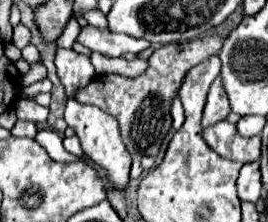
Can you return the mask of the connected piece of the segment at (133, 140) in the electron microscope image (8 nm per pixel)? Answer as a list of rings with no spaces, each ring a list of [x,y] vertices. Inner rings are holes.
[[[206,36],[190,42],[178,42],[178,44],[166,44],[154,50],[154,54],[148,58],[148,70],[138,78],[124,78],[118,74],[106,74],[96,76],[86,84],[86,88],[80,88],[76,92],[76,100],[84,104],[94,104],[102,108],[104,112],[112,114],[120,122],[122,140],[126,144],[126,150],[134,158],[142,156],[156,156],[160,150],[160,144],[164,136],[168,134],[172,126],[170,116],[170,100],[178,94],[178,88],[182,84],[184,74],[206,60],[208,56],[216,54],[222,48],[220,36]]]

